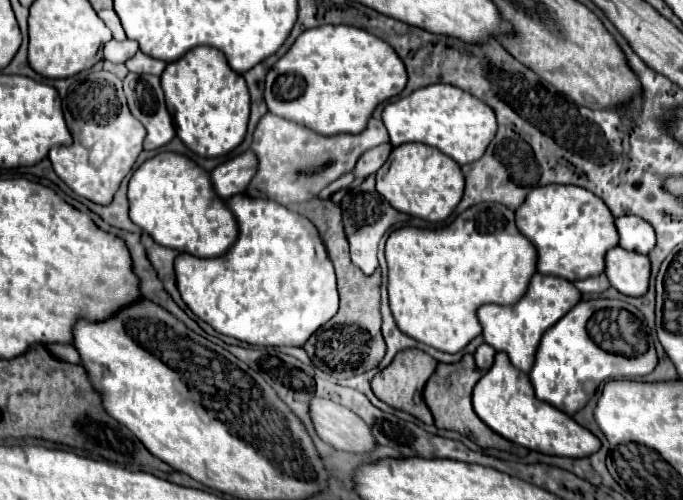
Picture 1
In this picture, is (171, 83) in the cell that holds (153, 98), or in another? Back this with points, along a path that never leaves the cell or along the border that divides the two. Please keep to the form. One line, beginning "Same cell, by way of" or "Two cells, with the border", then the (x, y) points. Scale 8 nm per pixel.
Two cells, with the border (160, 76), (161, 86), (165, 95), (165, 102), (168, 111), (170, 112), (170, 115), (173, 117), (175, 123), (176, 136)

